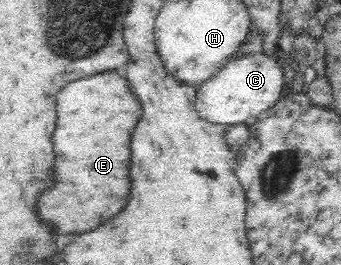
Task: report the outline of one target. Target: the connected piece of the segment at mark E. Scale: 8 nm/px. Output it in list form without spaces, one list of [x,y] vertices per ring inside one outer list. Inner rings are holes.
[[[109,70],[67,84],[57,96],[55,188],[41,194],[39,216],[59,234],[95,230],[119,214],[131,196],[131,134],[143,116],[141,102],[119,70]],[[91,218],[91,220],[87,220]]]

